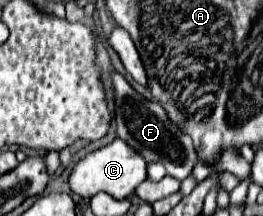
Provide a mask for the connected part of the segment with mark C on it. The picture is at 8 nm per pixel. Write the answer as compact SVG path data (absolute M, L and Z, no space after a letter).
M115 138L111 144L87 154L77 162L69 176L69 186L77 196L91 198L97 192L107 192L113 198L127 198L135 192L135 188L147 180L147 162L141 154L137 154L131 146L127 146L121 138Z

